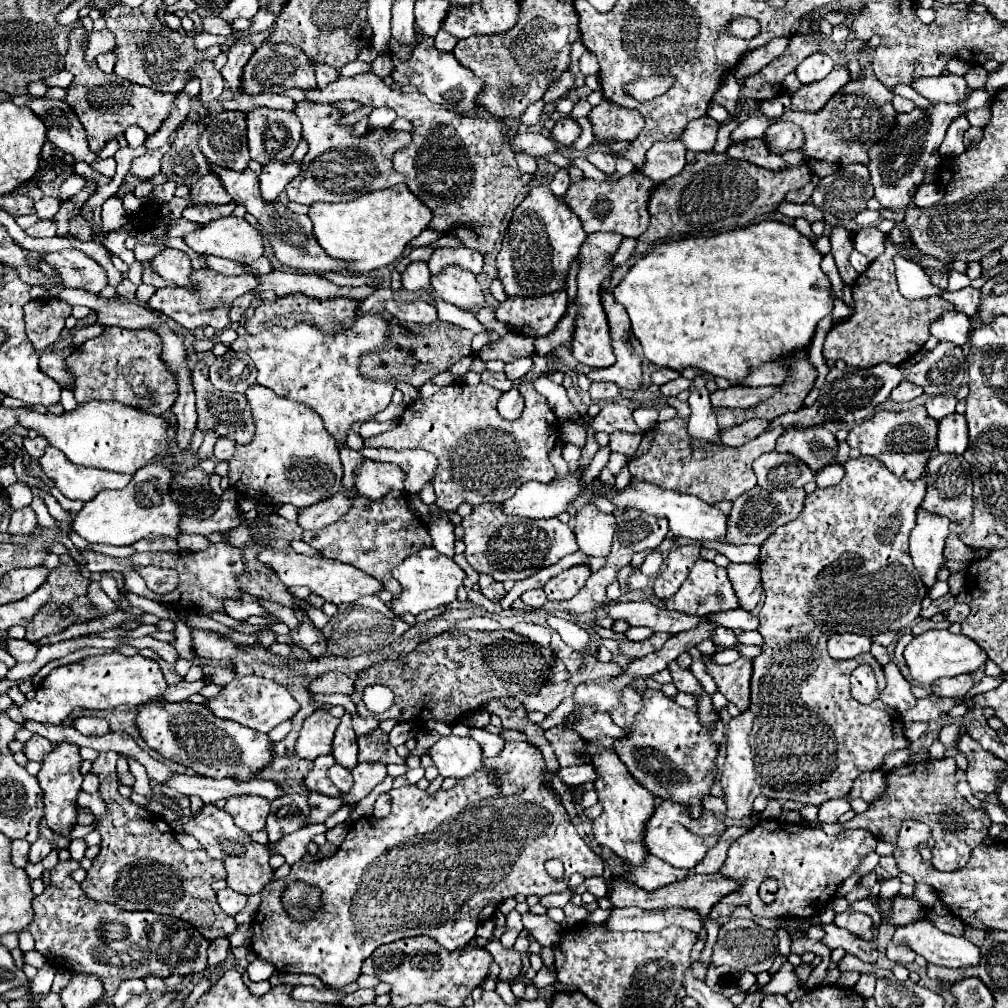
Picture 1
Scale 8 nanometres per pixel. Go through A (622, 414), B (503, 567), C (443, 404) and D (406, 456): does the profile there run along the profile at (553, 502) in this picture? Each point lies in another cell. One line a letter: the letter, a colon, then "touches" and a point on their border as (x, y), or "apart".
A: apart
B: touches (524, 518)
C: touches (526, 481)
D: apart

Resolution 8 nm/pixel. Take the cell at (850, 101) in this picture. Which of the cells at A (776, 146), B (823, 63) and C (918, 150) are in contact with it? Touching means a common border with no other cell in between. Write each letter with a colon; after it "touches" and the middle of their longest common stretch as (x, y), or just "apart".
A: touches (798, 126)
B: apart
C: touches (881, 140)

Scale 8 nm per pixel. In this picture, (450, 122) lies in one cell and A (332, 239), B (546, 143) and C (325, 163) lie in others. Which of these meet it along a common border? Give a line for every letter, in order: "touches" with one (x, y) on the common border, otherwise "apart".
A: touches (421, 201)
B: touches (506, 139)
C: touches (394, 155)

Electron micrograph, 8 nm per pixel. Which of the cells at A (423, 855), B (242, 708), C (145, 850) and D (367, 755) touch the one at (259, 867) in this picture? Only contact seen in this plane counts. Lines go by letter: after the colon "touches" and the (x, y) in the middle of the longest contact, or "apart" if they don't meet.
A: touches (265, 884)
B: apart
C: touches (217, 859)
D: apart

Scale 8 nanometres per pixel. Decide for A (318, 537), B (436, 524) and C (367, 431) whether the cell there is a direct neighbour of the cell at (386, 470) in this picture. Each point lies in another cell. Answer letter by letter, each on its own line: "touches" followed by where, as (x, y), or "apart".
A: touches (378, 499)
B: apart
C: apart

